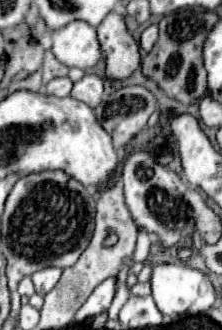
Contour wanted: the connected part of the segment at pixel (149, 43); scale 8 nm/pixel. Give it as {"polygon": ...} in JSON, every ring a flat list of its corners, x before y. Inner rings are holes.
{"polygon":[[151,24,151,26,141,34,139,44,141,44,141,48,143,48,143,50,147,50,147,52,149,52,149,50,155,46,157,38,159,38,159,26,157,26,157,24]]}

